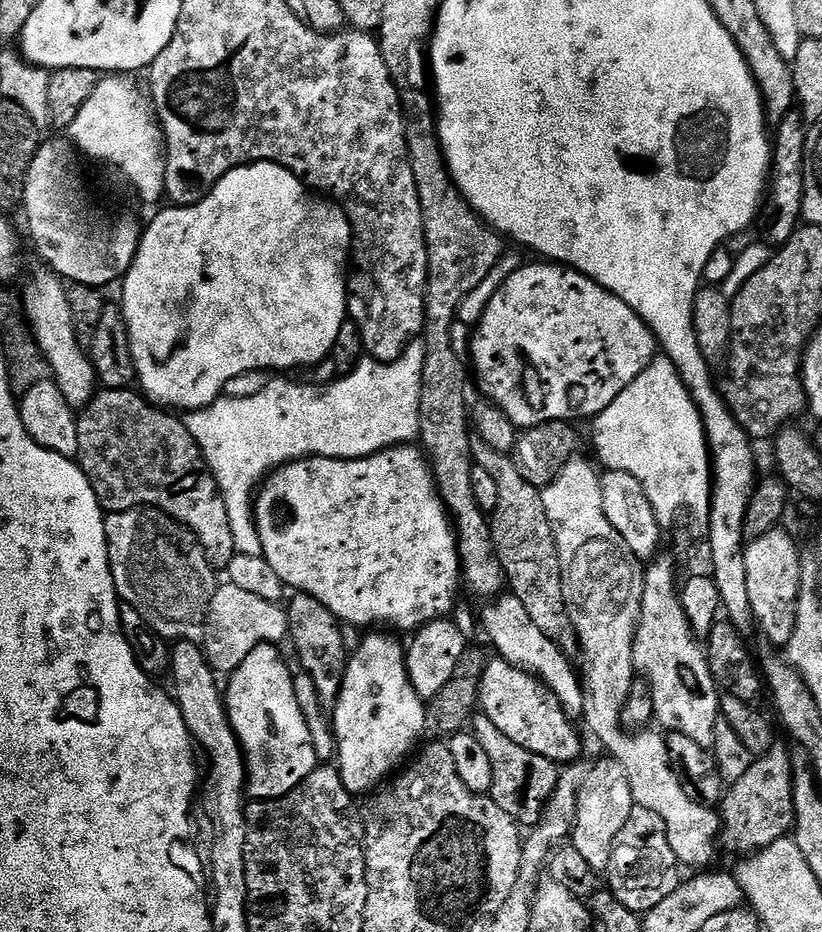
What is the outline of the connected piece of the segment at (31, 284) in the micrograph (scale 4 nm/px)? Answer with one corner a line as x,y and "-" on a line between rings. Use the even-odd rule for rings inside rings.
40,266
22,291
22,303
32,337
36,339
44,361
49,366
51,379
56,381
58,390
62,390
62,398
66,398
74,410
83,409
97,391
98,381
89,353
81,348
72,325
65,281
47,267

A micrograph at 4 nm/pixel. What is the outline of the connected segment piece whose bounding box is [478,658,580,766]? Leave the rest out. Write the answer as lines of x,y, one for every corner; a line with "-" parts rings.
499,658
489,659
488,665
484,667
482,682
480,683
479,711
484,711
485,721
493,724
506,734
507,738
516,742
518,746
525,747
531,754
541,755
542,758
550,759
557,766
575,765
575,760
580,756
580,736
576,733
573,717
568,716
566,710
560,705
556,695
540,681
539,675
523,672
513,664

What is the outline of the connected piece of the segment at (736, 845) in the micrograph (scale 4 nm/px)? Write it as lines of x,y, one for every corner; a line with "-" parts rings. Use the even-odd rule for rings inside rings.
773,747
766,756
753,759
752,768
727,789
722,801
722,848
741,852
747,858
766,846
785,839
796,822
792,769
794,761
786,749

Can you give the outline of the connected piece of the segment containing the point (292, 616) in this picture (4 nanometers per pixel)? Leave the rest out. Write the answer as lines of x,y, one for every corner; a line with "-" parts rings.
297,592
291,598
293,600
289,599
286,604
288,631
290,641
296,647
296,656
300,659
299,667
314,680
314,687
318,690
318,698
323,707
335,709
342,682
346,678
349,658
345,643
342,642
341,621
337,620
333,612
326,610
326,606
318,602
318,598
308,596
305,592

